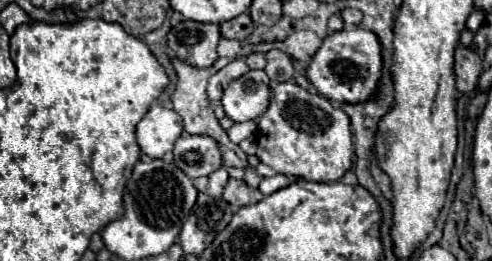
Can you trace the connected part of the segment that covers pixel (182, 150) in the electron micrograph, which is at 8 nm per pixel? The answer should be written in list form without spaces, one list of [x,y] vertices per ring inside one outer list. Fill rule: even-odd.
[[[204,135],[180,137],[174,145],[174,163],[190,179],[210,175],[222,165],[218,143]]]

